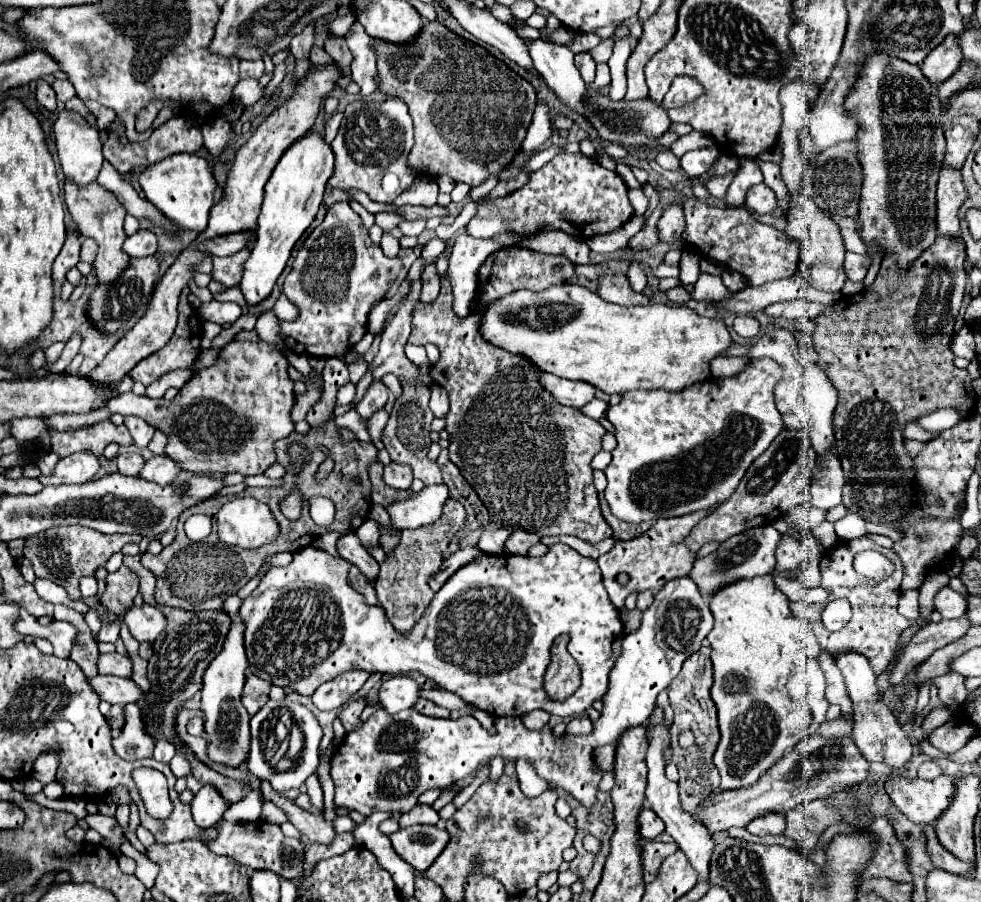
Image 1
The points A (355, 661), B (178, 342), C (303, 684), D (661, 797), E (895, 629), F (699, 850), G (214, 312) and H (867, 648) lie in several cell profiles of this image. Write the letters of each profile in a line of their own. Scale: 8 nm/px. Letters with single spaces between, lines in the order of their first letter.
A C
B
D F
E H
G

